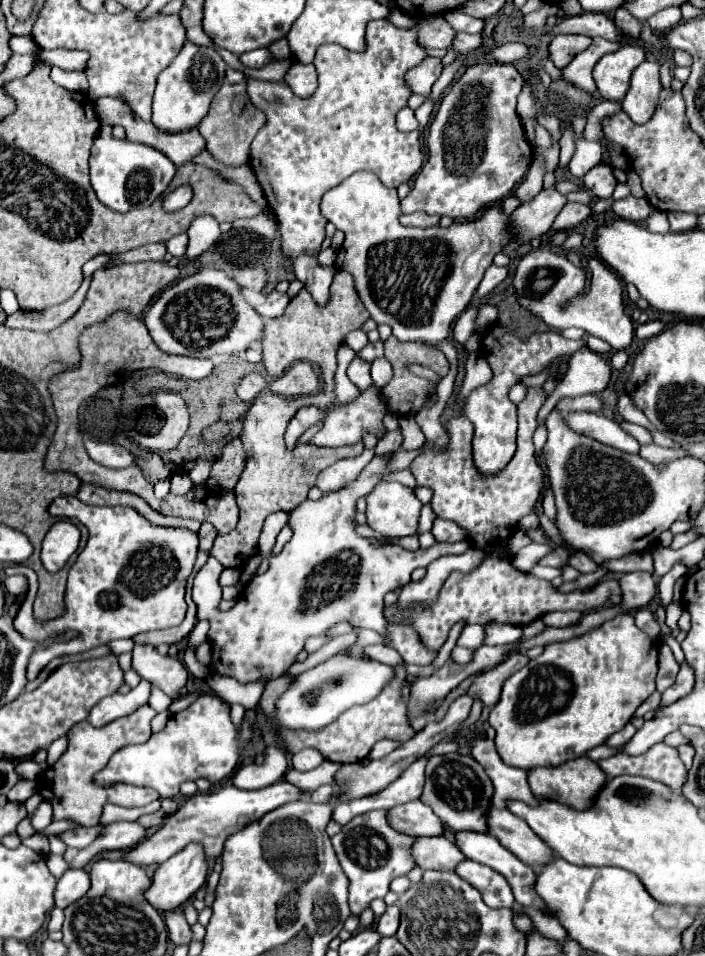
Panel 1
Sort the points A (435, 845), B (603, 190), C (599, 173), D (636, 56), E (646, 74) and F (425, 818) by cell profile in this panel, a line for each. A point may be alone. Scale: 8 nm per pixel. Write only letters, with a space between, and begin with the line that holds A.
A
B C
D
E
F

